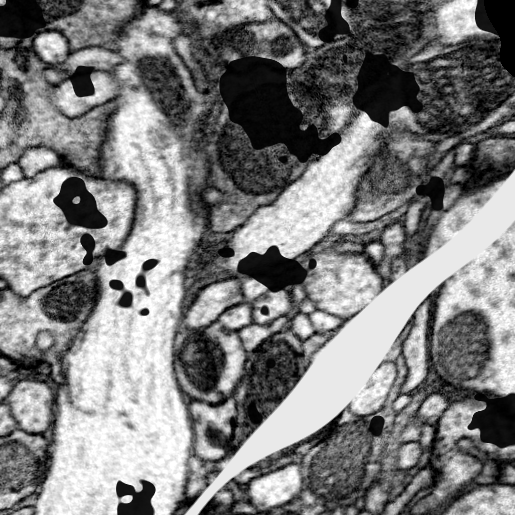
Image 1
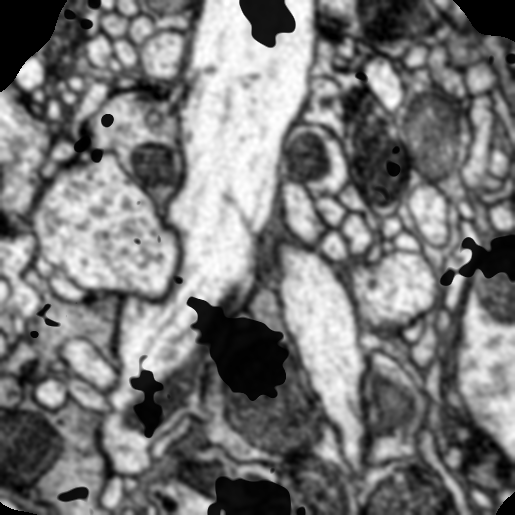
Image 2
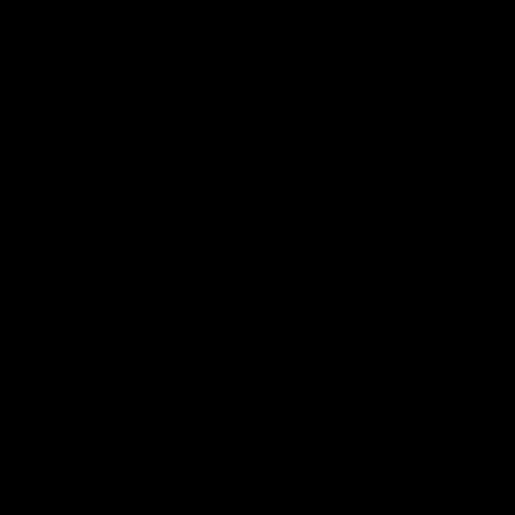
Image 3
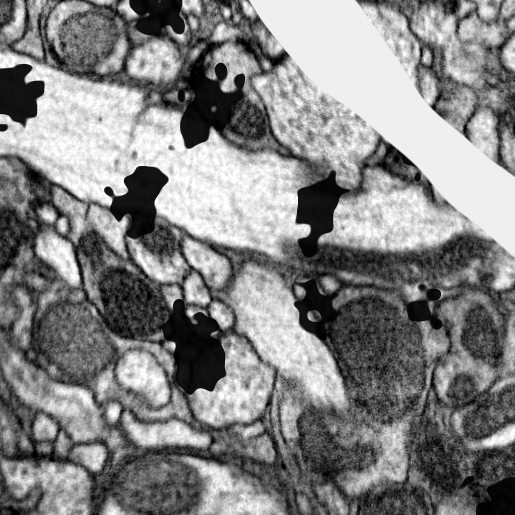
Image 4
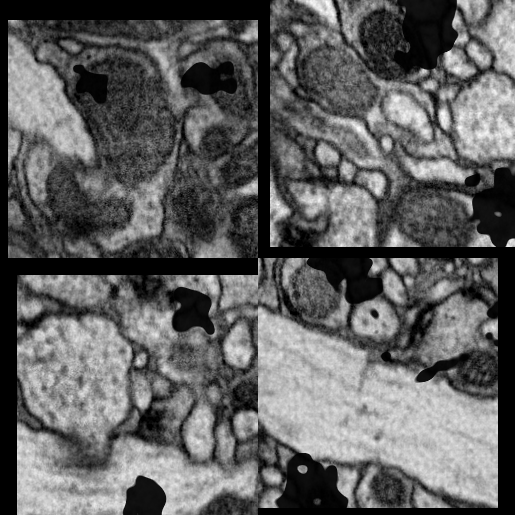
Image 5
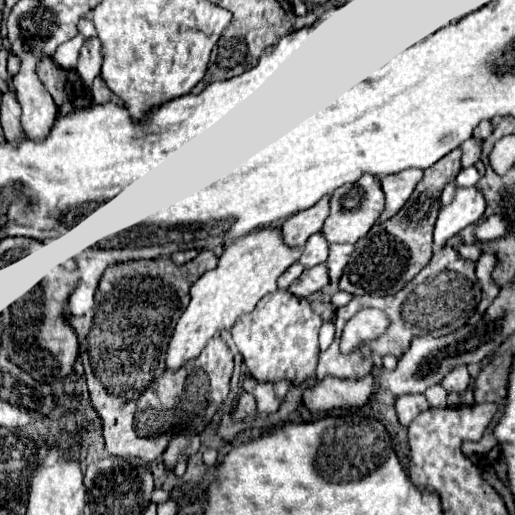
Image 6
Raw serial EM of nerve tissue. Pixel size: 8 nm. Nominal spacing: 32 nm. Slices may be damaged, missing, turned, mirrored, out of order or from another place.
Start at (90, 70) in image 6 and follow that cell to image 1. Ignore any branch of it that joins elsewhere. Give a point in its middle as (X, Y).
(33, 159)

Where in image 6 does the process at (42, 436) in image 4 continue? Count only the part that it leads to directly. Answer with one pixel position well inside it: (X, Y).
(457, 381)

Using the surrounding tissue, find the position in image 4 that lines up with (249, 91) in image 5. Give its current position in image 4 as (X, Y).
(500, 338)

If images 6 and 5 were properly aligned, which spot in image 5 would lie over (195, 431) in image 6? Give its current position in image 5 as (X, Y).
(67, 230)

